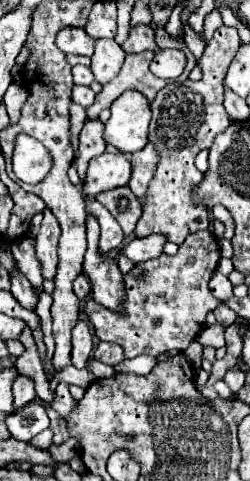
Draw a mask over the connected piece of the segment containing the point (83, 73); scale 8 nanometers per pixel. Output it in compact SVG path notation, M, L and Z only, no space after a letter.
M76 66L72 68L72 76L74 76L74 84L86 84L90 86L94 82L94 74L88 66Z

